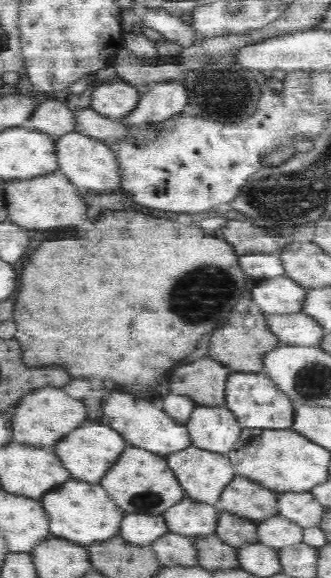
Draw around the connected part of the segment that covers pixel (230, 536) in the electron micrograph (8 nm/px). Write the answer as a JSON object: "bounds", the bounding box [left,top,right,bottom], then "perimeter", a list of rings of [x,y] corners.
{"bounds":[215,511,259,547],"perimeter":[[[223,511],[215,534],[230,546],[245,547],[259,542],[258,525],[257,521]]]}

